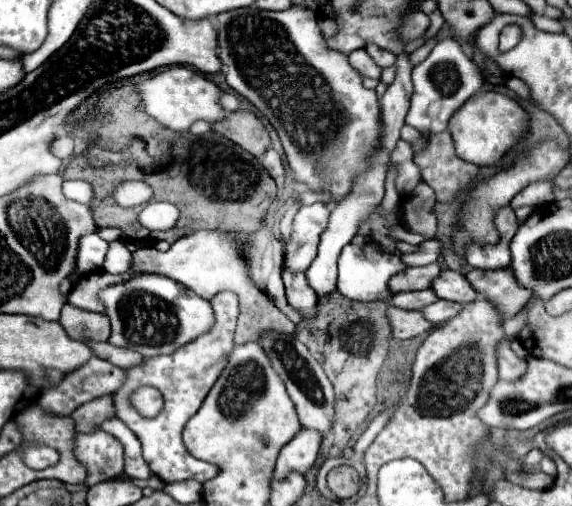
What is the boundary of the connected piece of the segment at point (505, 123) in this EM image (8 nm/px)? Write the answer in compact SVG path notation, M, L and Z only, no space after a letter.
M484 91L472 95L452 117L448 123L448 131L454 141L456 155L474 165L494 165L502 159L502 155L522 137L528 127L528 115L524 109L498 91Z

